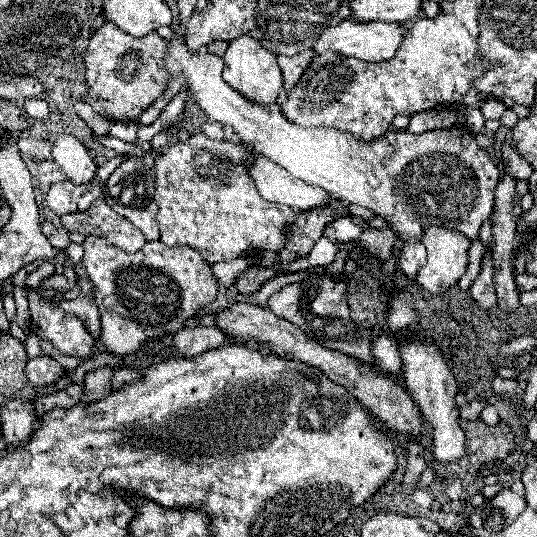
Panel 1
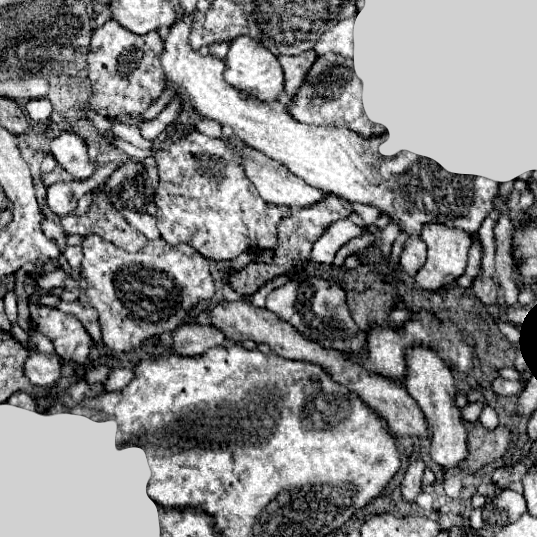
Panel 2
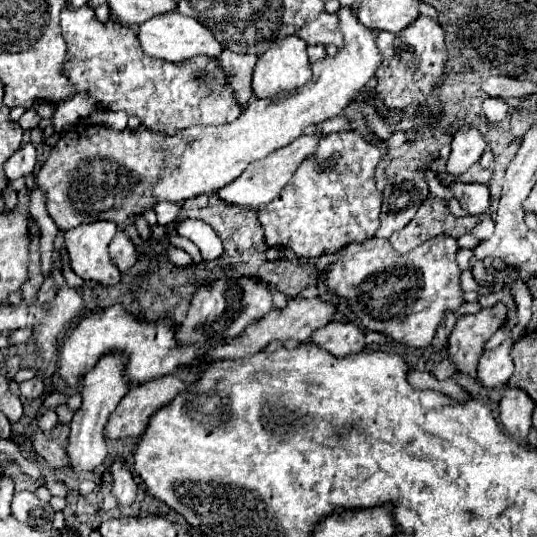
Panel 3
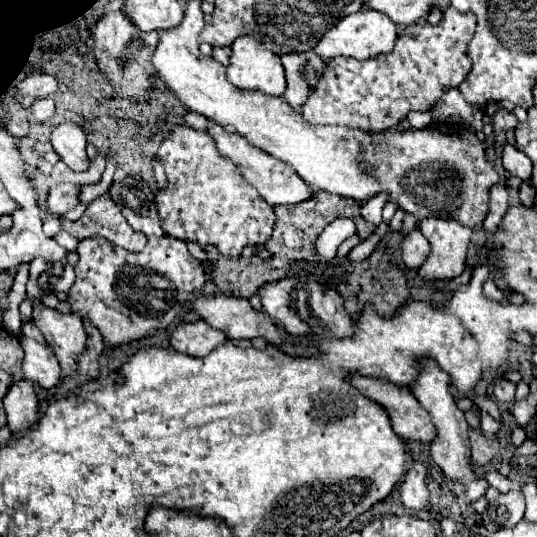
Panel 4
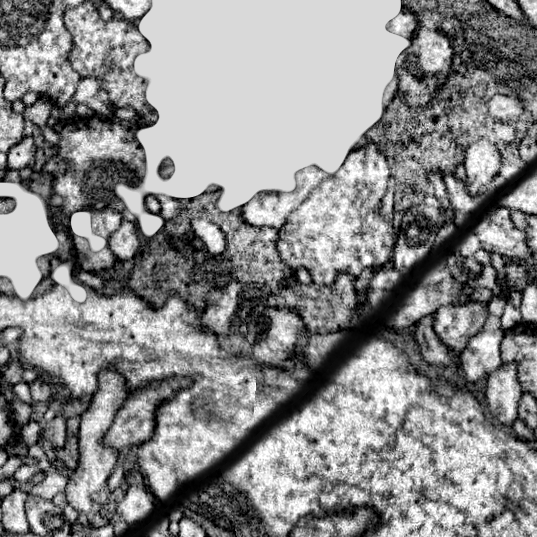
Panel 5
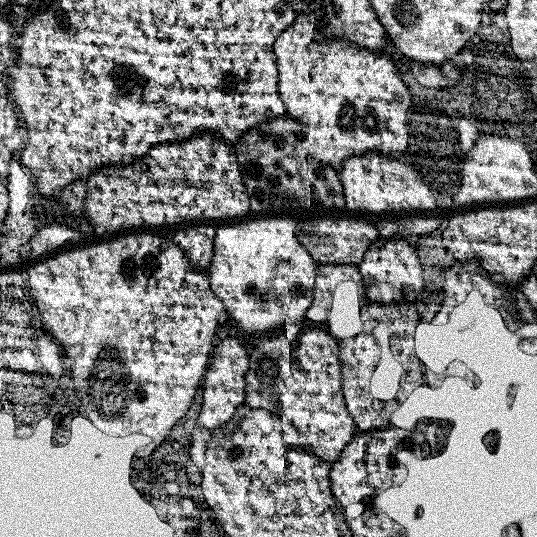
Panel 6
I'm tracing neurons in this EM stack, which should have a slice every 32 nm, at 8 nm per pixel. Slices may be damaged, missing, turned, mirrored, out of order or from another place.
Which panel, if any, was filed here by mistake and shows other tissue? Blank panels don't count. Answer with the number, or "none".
6

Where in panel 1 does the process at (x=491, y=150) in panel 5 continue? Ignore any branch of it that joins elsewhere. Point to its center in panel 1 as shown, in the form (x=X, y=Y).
(x=68, y=151)

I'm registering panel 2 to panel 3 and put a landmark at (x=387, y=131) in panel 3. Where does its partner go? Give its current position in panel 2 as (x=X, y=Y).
(x=149, y=131)

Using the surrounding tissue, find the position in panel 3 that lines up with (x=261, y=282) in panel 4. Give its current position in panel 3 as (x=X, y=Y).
(x=275, y=282)

